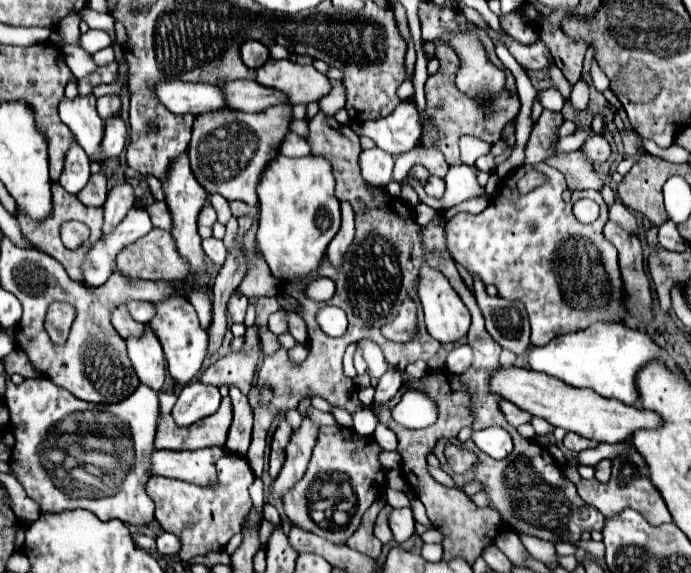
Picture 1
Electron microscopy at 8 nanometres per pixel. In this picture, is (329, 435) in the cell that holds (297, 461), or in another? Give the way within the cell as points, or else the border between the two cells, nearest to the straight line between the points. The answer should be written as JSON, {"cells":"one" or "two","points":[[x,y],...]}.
{"cells":"two","points":[[280,502],[301,480],[301,477],[304,477],[317,442],[317,437],[319,436],[319,427]]}

